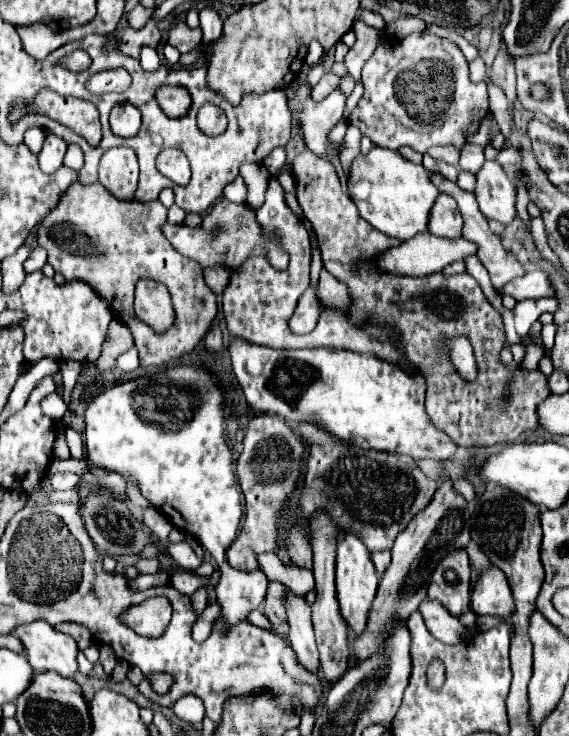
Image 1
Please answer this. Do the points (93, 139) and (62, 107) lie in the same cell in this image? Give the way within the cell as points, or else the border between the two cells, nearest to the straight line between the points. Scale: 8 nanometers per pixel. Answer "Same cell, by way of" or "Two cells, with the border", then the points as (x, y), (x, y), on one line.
Same cell, by way of (72, 118)

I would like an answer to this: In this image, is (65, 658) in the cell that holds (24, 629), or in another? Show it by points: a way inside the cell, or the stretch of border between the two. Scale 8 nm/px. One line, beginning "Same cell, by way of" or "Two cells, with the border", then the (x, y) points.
Same cell, by way of (49, 639)

